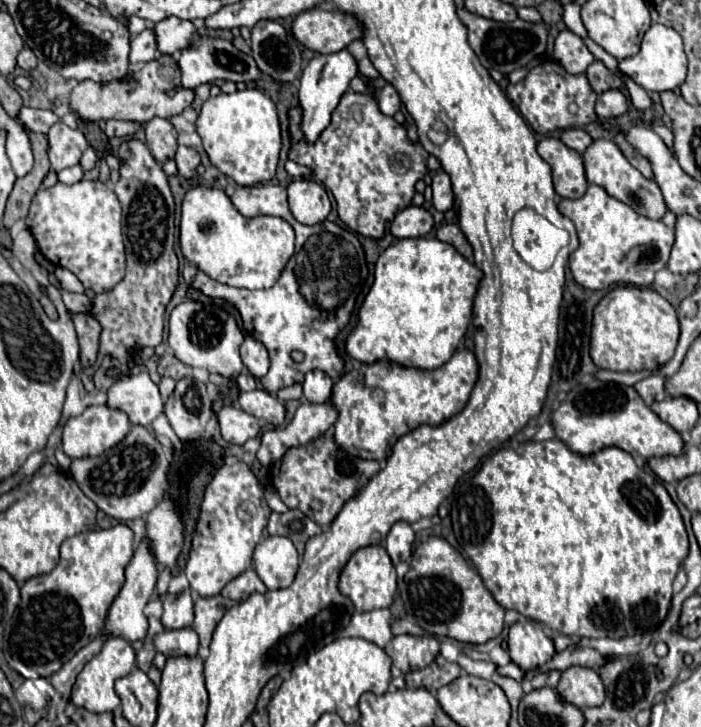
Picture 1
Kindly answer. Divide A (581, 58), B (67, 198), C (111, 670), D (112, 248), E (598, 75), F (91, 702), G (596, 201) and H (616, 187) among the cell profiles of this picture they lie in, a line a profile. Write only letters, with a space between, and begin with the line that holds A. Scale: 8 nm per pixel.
A
B D
C F
E
G
H

